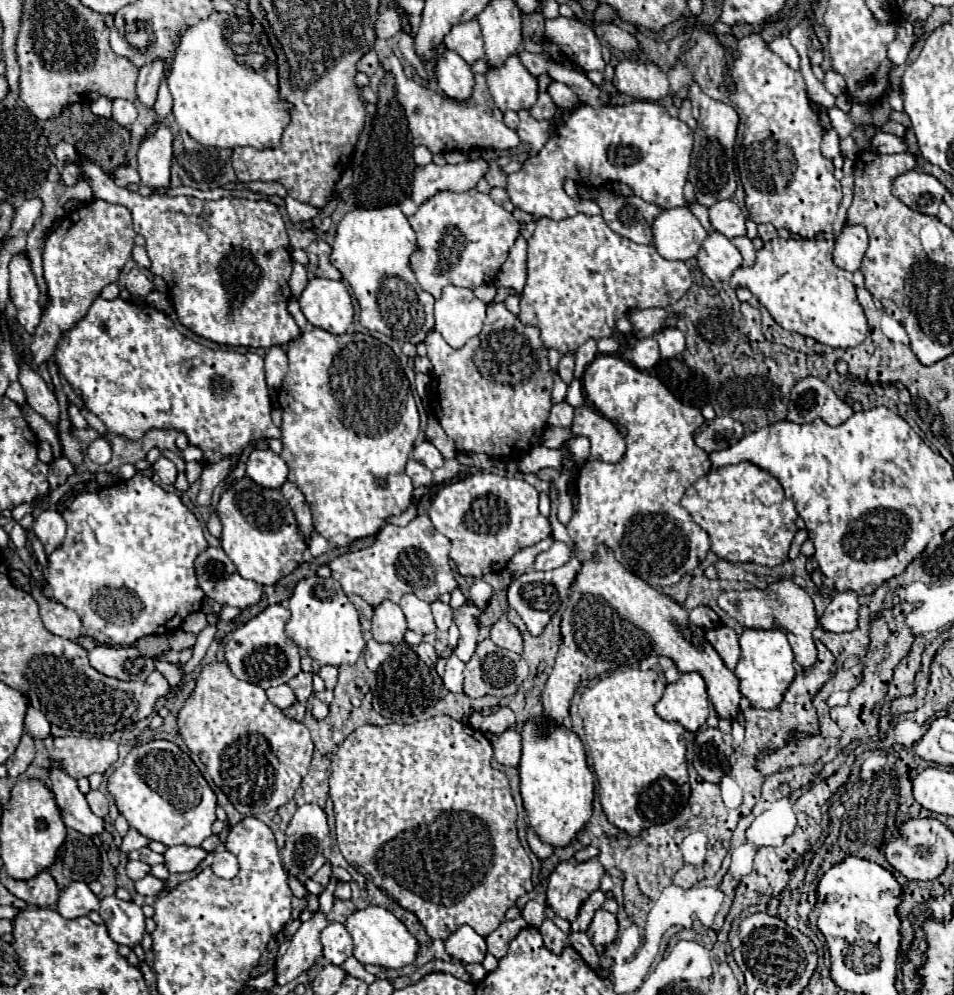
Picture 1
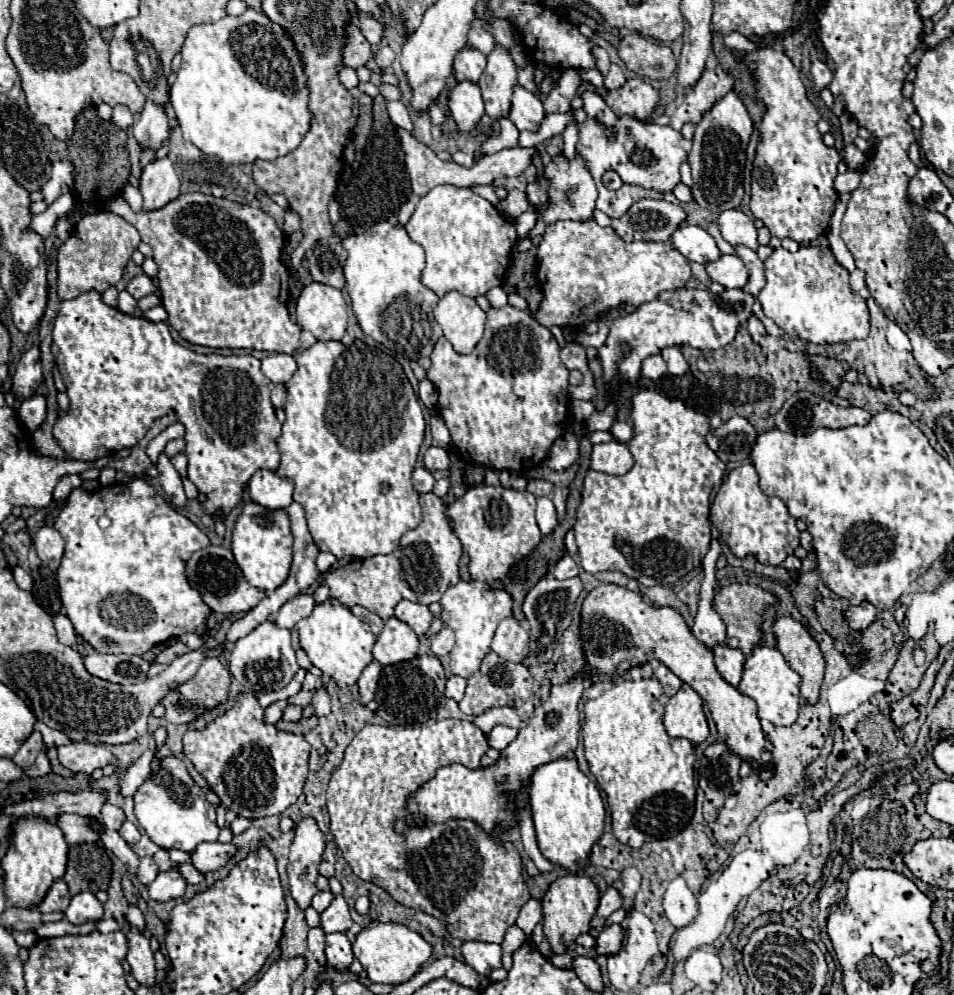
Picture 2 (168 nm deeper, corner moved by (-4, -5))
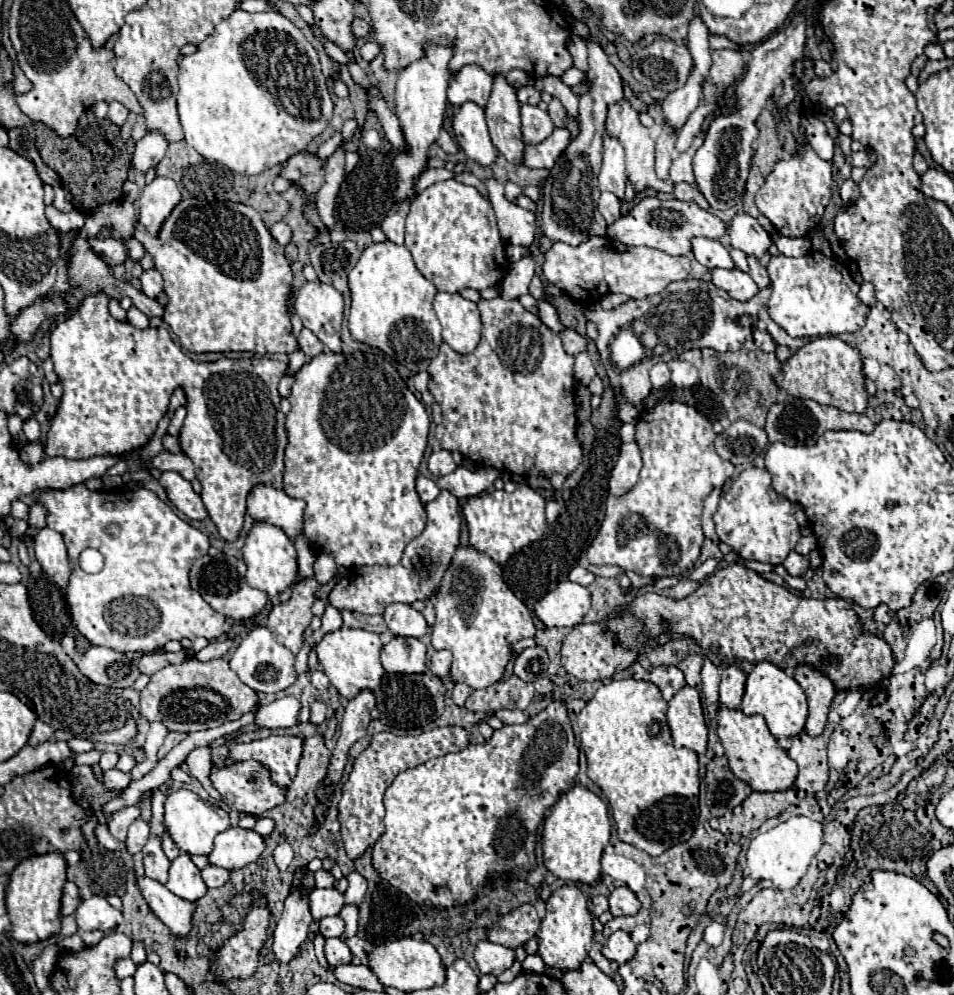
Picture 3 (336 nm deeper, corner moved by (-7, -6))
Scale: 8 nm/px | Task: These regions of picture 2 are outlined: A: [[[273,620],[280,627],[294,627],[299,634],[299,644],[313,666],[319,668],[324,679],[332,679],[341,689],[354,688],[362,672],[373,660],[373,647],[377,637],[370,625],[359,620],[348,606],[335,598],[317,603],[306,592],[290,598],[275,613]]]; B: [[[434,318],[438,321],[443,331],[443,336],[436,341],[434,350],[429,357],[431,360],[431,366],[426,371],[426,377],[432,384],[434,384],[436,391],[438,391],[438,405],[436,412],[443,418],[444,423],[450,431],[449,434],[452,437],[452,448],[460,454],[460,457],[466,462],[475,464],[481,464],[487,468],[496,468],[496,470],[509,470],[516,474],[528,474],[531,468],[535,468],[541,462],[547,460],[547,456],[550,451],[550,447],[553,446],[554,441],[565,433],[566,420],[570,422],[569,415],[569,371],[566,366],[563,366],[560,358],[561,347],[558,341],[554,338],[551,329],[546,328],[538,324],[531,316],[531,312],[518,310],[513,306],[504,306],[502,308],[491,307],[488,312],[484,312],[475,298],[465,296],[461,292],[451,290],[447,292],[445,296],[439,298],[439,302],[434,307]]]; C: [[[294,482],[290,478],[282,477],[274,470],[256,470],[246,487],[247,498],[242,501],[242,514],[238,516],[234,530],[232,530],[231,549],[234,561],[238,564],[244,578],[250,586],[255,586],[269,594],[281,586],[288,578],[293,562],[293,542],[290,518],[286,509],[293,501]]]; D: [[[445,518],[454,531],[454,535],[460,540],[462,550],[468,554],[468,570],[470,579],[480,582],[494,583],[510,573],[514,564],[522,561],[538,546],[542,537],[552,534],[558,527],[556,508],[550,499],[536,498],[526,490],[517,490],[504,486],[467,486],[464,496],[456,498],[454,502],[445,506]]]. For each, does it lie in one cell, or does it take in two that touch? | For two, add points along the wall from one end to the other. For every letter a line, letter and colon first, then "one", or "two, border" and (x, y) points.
A: two, border (317, 603), (307, 615), (293, 626)
B: two, border (486, 312), (483, 334), (470, 353), (459, 353), (443, 334)
C: two, border (247, 498), (271, 509), (284, 509)
D: two, border (537, 498), (534, 517), (539, 532), (543, 536)

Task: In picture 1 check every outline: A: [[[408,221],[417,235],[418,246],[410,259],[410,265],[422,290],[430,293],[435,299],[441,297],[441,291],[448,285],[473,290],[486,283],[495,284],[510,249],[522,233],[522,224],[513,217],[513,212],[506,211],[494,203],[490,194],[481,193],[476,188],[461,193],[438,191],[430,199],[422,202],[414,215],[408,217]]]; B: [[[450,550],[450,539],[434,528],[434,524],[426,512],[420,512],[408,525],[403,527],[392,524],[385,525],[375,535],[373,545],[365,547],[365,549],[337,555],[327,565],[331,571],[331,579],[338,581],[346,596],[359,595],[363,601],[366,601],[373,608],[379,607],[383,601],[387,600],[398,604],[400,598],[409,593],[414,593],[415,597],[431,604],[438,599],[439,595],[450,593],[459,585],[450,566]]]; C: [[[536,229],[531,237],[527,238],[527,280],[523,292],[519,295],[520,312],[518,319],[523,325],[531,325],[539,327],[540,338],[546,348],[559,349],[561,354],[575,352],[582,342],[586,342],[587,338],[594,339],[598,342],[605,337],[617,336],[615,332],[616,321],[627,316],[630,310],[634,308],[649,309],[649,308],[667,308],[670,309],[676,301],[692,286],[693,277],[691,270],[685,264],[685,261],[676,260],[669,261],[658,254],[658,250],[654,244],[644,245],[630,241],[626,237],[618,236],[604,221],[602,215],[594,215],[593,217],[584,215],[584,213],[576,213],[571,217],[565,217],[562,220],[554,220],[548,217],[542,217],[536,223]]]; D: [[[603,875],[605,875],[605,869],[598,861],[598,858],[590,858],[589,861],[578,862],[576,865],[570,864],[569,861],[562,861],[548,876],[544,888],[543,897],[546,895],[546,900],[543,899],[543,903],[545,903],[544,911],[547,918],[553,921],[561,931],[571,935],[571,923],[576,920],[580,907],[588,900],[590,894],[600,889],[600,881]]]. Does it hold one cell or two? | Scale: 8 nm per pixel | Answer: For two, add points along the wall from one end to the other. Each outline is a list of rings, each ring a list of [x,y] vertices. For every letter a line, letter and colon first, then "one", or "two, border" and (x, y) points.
A: one
B: one
C: one
D: two, border (545, 904), (558, 915), (570, 924)

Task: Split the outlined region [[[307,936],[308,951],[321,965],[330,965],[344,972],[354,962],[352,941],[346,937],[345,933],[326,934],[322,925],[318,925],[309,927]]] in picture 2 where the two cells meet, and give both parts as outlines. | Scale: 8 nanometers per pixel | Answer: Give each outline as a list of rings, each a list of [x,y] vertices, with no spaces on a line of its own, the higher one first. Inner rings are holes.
[[[322,925],[315,927],[309,927],[308,929],[308,951],[312,953],[315,961],[318,961],[321,965],[327,965],[325,955],[325,934],[322,929]]]
[[[343,932],[325,934],[325,955],[327,965],[341,972],[348,970],[355,959],[352,941]]]

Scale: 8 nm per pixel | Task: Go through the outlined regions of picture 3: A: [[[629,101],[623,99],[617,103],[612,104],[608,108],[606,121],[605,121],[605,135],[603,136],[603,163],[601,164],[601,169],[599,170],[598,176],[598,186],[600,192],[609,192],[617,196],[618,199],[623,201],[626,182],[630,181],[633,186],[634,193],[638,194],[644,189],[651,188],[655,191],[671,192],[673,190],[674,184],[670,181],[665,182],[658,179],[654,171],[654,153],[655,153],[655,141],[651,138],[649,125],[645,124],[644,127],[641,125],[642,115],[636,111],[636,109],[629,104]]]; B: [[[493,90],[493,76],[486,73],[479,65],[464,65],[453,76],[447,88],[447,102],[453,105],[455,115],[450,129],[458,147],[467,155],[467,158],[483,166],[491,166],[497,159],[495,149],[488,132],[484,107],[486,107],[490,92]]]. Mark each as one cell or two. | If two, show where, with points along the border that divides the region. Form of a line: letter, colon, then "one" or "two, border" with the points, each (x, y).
A: two, border (605, 135), (615, 137), (622, 147), (625, 173), (628, 180)
B: two, border (483, 108), (476, 102), (468, 100), (455, 109)

